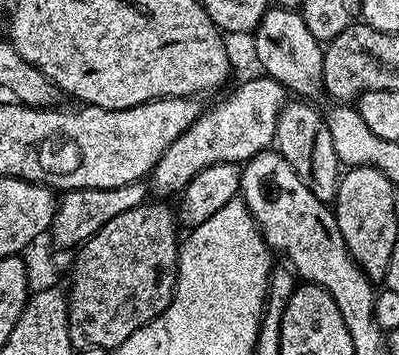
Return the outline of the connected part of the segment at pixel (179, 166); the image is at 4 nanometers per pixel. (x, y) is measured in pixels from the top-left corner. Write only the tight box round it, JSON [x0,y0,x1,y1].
[149,76,288,195]

